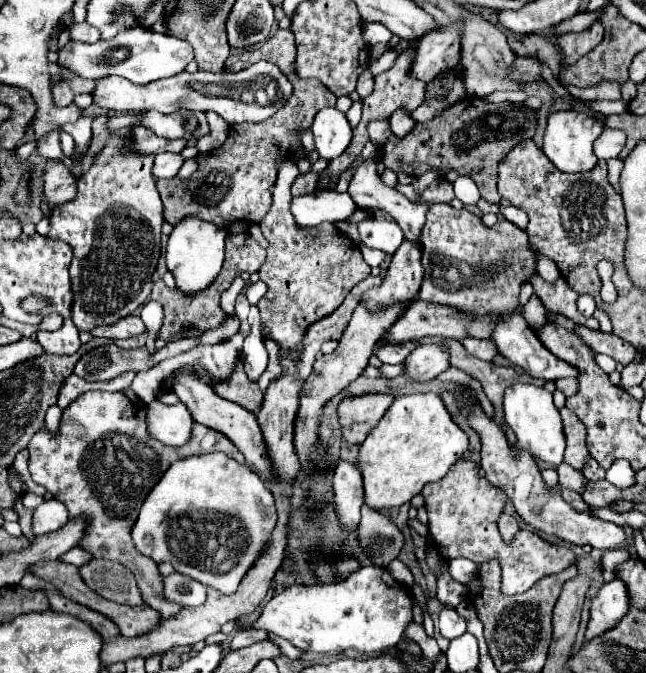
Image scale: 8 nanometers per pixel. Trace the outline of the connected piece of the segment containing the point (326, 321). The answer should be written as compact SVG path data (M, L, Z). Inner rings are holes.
M369 276L365 280L361 280L345 298L345 302L329 316L317 320L313 326L309 326L309 334L305 336L305 348L303 348L303 358L299 362L299 376L305 380L309 374L311 374L311 366L315 362L315 356L319 354L321 350L321 344L327 342L327 340L339 340L341 334L345 332L347 324L349 324L349 318L353 316L353 310L355 306L359 304L361 296L369 290L369 288L375 288L375 286L381 286L383 278L381 276Z

